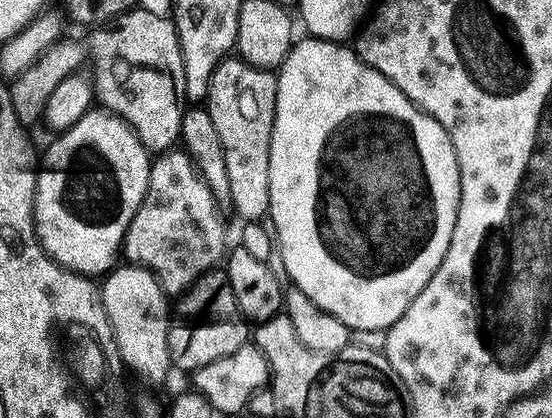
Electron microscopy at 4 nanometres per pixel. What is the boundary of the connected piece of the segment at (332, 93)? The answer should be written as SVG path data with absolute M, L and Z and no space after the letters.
M311 37L305 40L305 43L297 42L293 46L288 60L278 71L278 109L270 149L270 223L278 240L278 259L284 262L284 271L292 278L291 286L295 290L306 293L314 305L338 317L338 321L345 323L353 333L387 332L404 316L406 309L410 309L422 289L430 285L450 249L460 212L458 157L446 129L442 129L432 115L414 106L390 80L382 77L382 73L367 67L351 46L325 43L322 39Z

